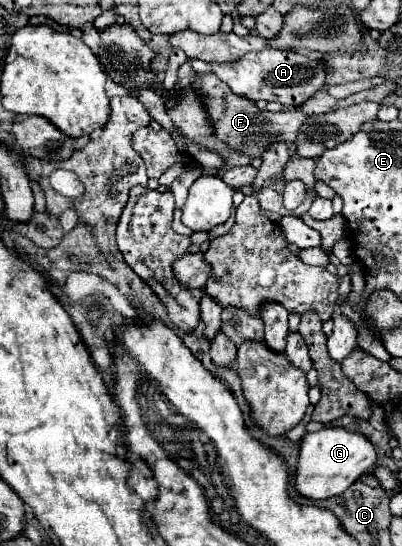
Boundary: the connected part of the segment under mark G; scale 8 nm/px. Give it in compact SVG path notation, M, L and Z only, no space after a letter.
M343 426L323 428L319 432L307 432L301 440L295 488L301 496L321 500L345 492L363 474L371 474L377 468L377 452L365 434L351 432Z

